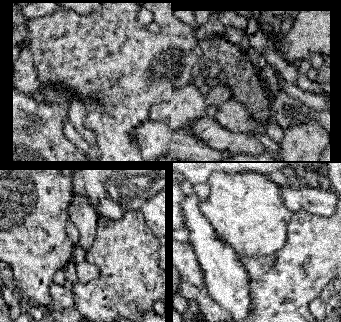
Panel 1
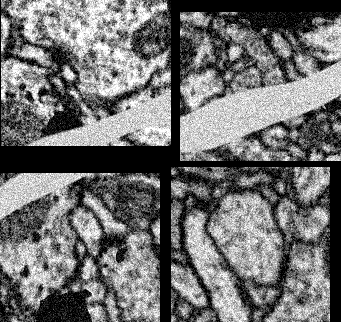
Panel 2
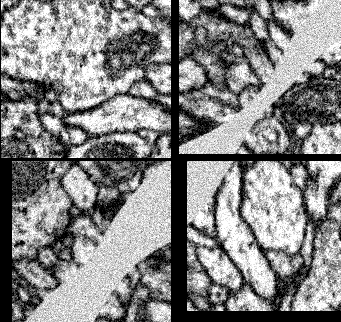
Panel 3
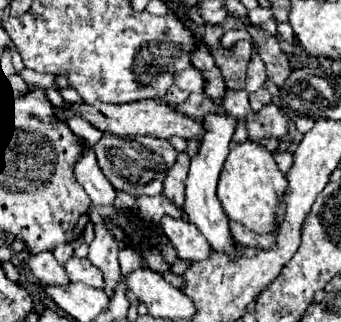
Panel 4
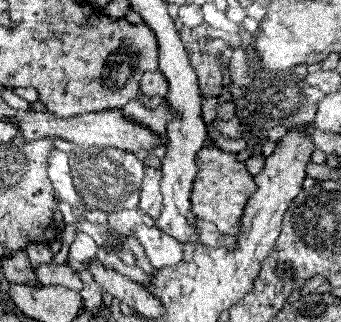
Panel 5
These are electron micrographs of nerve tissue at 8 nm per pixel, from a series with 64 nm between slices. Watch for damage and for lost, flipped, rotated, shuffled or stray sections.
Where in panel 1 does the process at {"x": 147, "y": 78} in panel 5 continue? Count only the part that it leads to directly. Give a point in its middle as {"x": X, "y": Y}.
{"x": 175, "y": 109}

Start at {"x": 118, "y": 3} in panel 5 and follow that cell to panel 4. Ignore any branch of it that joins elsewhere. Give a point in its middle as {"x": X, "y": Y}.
{"x": 139, "y": 3}

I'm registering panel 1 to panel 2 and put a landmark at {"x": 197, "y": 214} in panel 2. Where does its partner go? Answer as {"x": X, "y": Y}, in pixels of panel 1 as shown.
{"x": 189, "y": 191}

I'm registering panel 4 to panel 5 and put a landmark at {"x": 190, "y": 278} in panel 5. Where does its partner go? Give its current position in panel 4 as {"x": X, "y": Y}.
{"x": 212, "y": 274}

